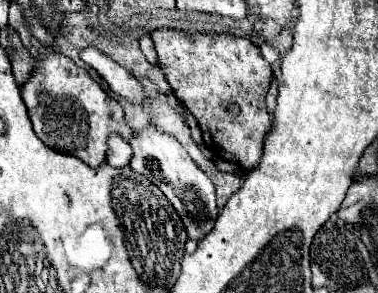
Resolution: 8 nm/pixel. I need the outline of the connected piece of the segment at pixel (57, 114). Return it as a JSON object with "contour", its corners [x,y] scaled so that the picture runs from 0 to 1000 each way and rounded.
{"contour":[[[127,174],[95,201],[79,270],[58,290],[58,338],[74,365],[90,454],[143,515],[196,529],[238,570],[280,556],[291,454],[312,454],[344,488],[354,440],[328,413],[323,358],[296,338],[233,249],[153,174]]]}

